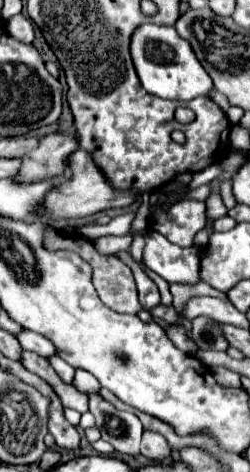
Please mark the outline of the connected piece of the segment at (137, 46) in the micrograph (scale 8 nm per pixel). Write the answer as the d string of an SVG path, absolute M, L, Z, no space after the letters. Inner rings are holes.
M153 23L141 25L131 37L131 55L141 85L151 95L175 101L191 101L199 95L209 97L209 93L213 91L211 77L197 61L195 53L191 51L191 45L179 37L175 27L163 27Z

